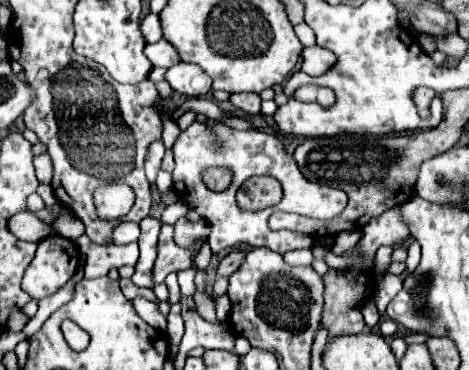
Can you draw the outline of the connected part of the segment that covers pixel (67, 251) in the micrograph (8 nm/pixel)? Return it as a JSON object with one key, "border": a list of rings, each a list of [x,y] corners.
{"border":[[[50,235],[38,243],[36,257],[22,277],[22,289],[36,301],[54,295],[78,267],[78,247],[76,243]]]}

